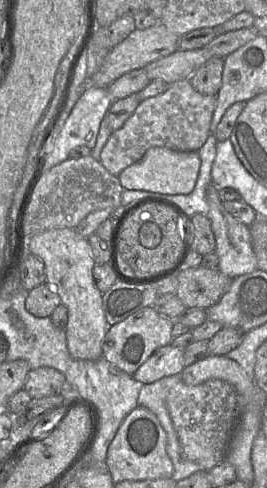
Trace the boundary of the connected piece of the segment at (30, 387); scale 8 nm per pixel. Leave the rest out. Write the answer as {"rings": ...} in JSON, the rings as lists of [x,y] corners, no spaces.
{"rings":[[[39,367],[29,371],[23,389],[32,399],[60,395],[65,381],[64,375],[58,370]]]}

